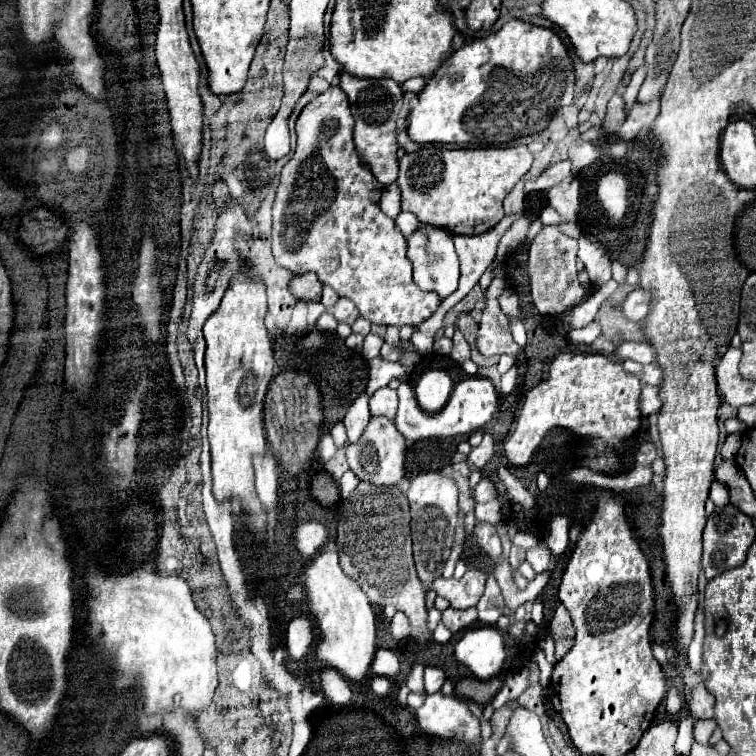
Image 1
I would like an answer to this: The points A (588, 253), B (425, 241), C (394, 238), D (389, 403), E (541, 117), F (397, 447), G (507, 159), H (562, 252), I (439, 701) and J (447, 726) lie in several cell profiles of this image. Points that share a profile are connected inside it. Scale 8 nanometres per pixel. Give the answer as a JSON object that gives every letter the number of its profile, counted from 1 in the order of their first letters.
{"A":1,"B":2,"C":3,"D":4,"E":5,"F":6,"G":7,"H":8,"I":9,"J":9}

